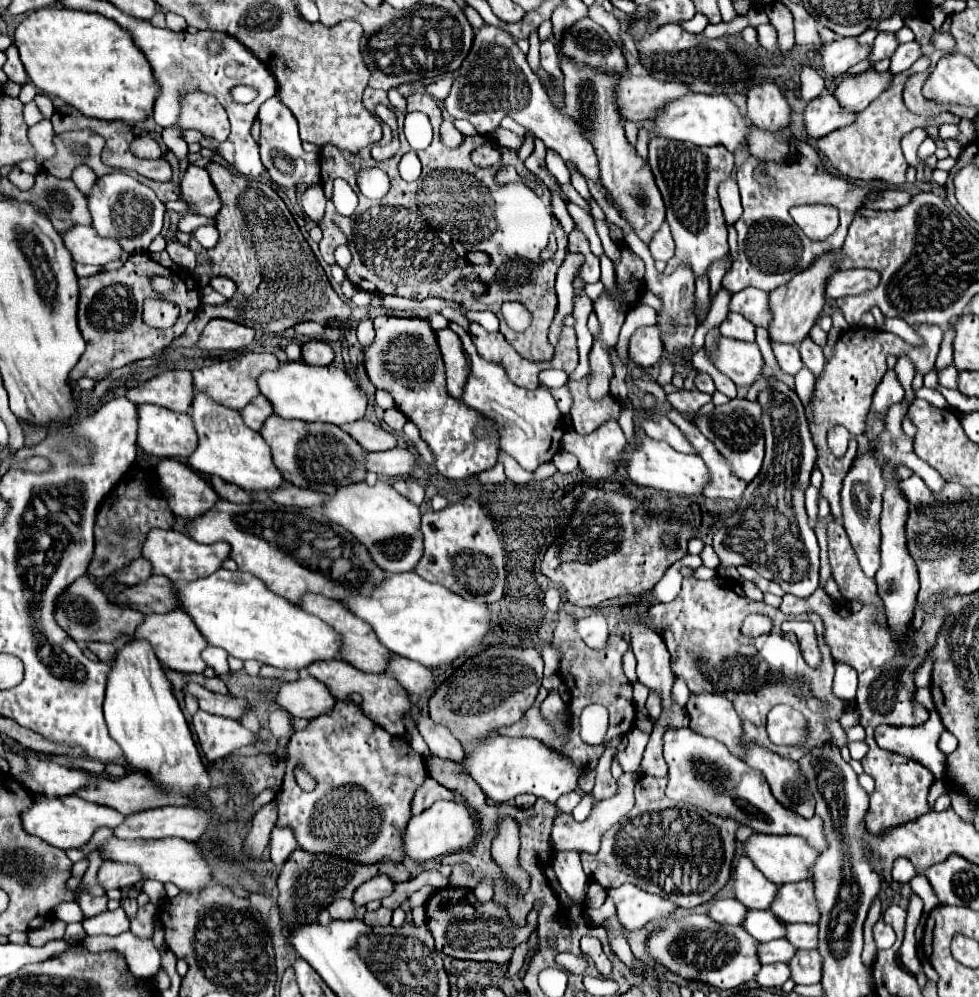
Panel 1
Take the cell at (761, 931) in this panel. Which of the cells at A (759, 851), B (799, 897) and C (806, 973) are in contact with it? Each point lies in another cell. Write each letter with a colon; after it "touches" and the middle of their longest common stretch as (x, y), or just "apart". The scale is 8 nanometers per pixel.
A: apart
B: touches (776, 916)
C: apart

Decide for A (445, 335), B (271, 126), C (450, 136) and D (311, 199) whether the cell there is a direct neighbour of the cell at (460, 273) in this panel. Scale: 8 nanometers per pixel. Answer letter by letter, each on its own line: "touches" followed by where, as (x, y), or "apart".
A: apart
B: touches (320, 168)
C: touches (450, 147)
D: touches (323, 190)

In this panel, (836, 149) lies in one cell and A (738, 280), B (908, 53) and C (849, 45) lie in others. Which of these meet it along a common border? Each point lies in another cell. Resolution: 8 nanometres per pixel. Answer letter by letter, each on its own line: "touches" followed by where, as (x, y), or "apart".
A: touches (845, 178)
B: touches (907, 68)
C: apart

